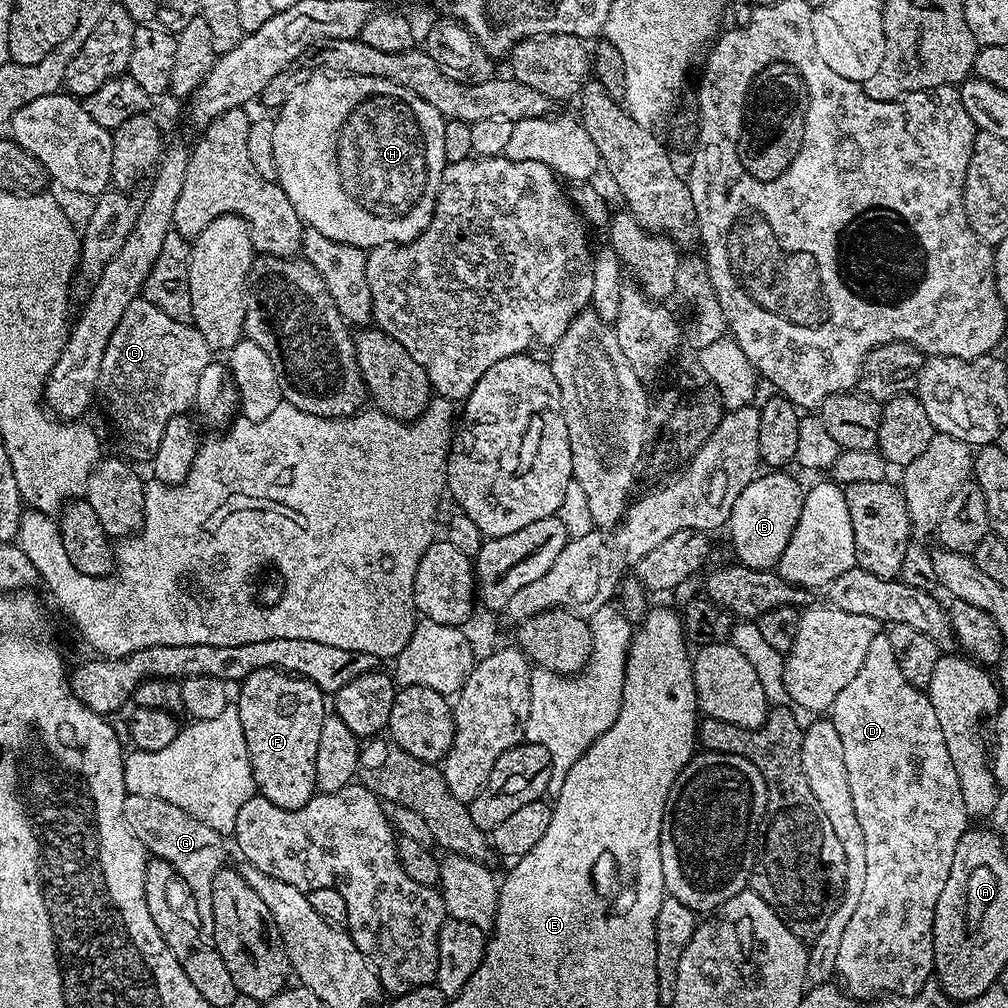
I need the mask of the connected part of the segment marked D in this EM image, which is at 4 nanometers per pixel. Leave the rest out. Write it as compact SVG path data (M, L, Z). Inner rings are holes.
M881 634L870 642L866 650L866 662L862 662L862 670L858 670L858 674L854 674L854 679L842 689L842 694L834 698L830 718L834 722L834 727L838 729L839 736L842 737L842 751L846 757L846 778L850 778L850 798L854 798L854 814L858 814L858 824L862 826L862 832L866 838L866 883L862 886L858 907L854 910L849 924L846 925L846 931L842 933L836 976L839 983L845 989L850 990L851 995L856 998L858 996L880 998L885 994L914 996L917 992L924 991L926 985L933 979L936 967L934 914L938 906L938 894L942 894L942 886L946 886L946 878L950 878L950 866L954 863L954 850L962 834L970 828L970 817L966 814L966 806L962 806L962 786L958 786L957 771L954 770L954 764L950 760L950 753L946 748L945 739L942 738L941 727L927 691L915 688L913 684L906 682L898 662L894 659L894 649L890 646L888 635Z

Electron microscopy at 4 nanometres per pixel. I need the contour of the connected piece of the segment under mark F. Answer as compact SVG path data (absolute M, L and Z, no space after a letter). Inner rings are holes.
M278 668L254 670L246 679L239 681L238 688L240 688L240 693L237 696L235 693L234 706L238 710L242 734L246 734L246 750L248 751L248 761L252 767L252 777L256 783L256 792L266 797L270 802L274 802L274 806L282 806L283 808L301 808L306 806L306 802L310 802L310 798L316 792L314 757L318 754L318 737L322 731L322 722L326 715L326 709L324 709L326 693L318 686L314 686L314 682L310 682L301 676L292 676L289 672L281 672Z

